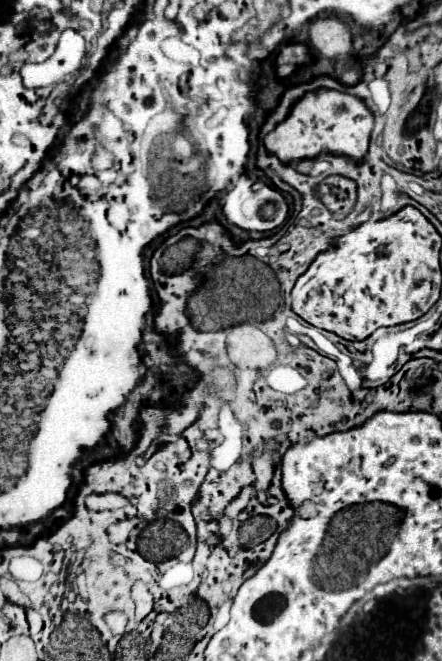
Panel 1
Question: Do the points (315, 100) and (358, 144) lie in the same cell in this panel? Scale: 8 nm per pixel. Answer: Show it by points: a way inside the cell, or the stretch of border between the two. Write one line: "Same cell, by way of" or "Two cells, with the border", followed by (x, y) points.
Same cell, by way of (341, 127), (352, 142)

